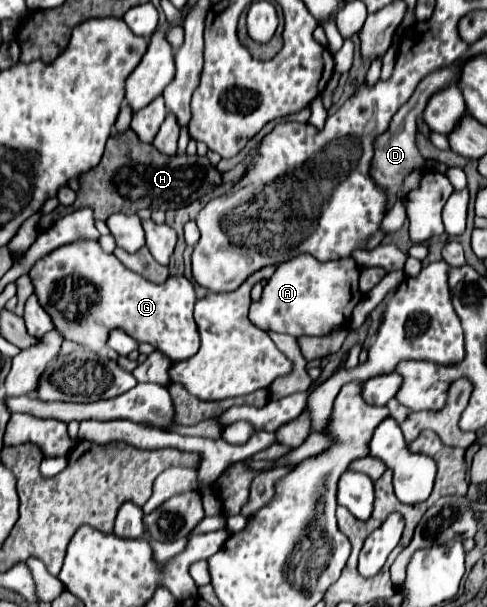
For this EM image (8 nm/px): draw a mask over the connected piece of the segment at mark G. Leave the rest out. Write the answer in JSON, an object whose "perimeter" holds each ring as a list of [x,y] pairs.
{"perimeter":[[[77,241],[41,257],[29,271],[35,295],[65,341],[99,353],[113,329],[123,329],[139,343],[149,343],[173,363],[193,357],[199,333],[193,319],[195,289],[185,277],[169,277],[157,285],[129,271],[115,255],[103,253],[97,241]]]}

